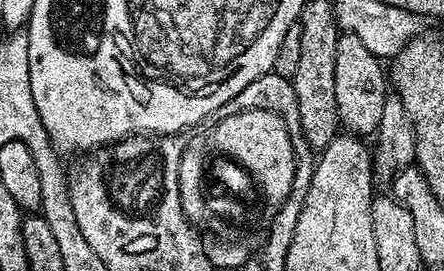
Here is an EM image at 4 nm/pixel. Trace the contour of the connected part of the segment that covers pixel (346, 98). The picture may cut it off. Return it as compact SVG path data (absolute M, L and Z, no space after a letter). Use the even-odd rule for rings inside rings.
M341 33L338 52L334 52L334 97L338 99L340 125L349 134L375 135L382 120L382 108L390 97L390 82L381 59L356 34Z

